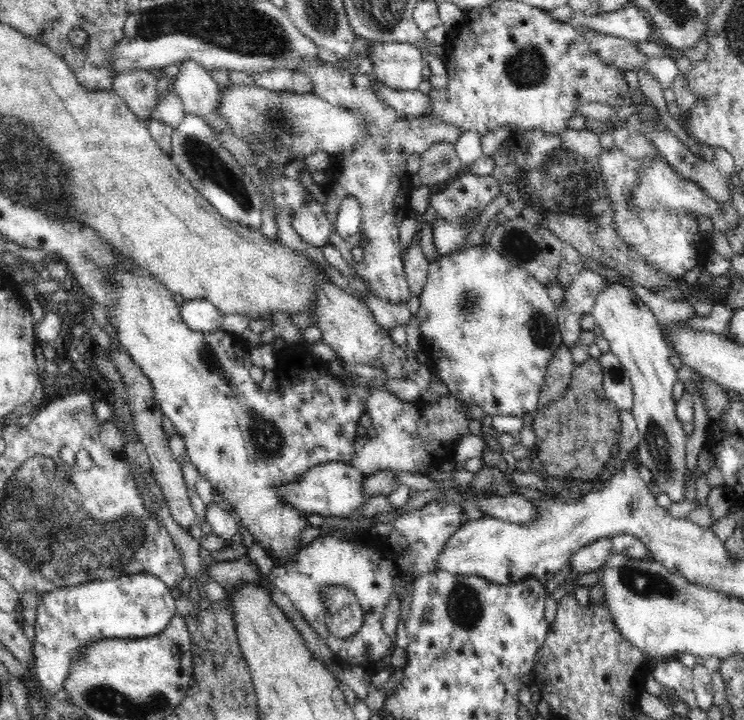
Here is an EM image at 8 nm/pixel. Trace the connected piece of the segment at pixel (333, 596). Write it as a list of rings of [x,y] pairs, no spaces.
[[[328,586],[324,592],[326,627],[332,636],[345,639],[363,625],[363,608],[354,592],[345,586]]]

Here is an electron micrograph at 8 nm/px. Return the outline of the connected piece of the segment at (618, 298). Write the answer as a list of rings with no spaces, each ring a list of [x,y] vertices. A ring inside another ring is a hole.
[[[607,280],[606,286],[602,286],[602,290],[596,294],[591,315],[610,343],[611,353],[629,372],[633,388],[631,412],[639,431],[636,448],[639,464],[650,469],[651,480],[664,494],[668,494],[672,502],[684,502],[686,476],[690,476],[686,469],[686,442],[689,435],[684,433],[683,423],[676,416],[677,403],[672,395],[672,387],[677,381],[677,367],[672,366],[673,359],[663,341],[658,320],[634,290]]]

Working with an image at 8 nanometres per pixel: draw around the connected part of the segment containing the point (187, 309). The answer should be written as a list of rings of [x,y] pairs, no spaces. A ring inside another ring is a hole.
[[[206,299],[179,301],[182,321],[190,329],[200,332],[214,332],[222,328],[224,315]]]

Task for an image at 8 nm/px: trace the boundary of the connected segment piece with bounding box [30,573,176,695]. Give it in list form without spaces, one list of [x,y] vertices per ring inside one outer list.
[[[142,573],[62,586],[43,594],[36,607],[35,625],[30,631],[36,679],[48,692],[56,695],[62,690],[69,661],[84,643],[98,637],[154,636],[170,624],[176,613],[175,600],[163,580]]]

